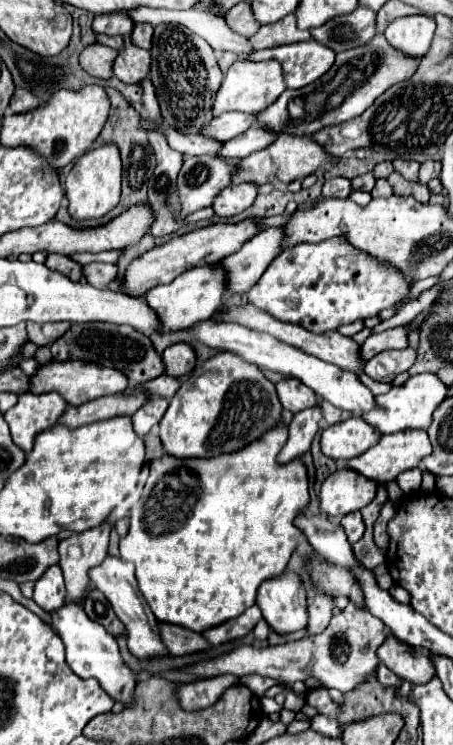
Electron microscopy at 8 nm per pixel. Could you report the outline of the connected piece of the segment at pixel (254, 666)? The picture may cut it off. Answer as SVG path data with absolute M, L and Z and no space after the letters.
M349 603L343 611L333 615L333 619L329 621L323 633L307 635L299 641L273 645L273 647L239 645L225 655L181 667L179 671L191 673L199 679L211 679L223 673L231 673L235 677L257 673L261 677L271 677L279 683L289 683L289 685L301 681L301 677L317 677L317 681L321 681L321 685L325 687L351 691L369 673L375 673L379 665L375 651L383 641L385 641L385 625L381 625L381 621L377 621L377 617L373 617L367 609L357 609L357 605Z

